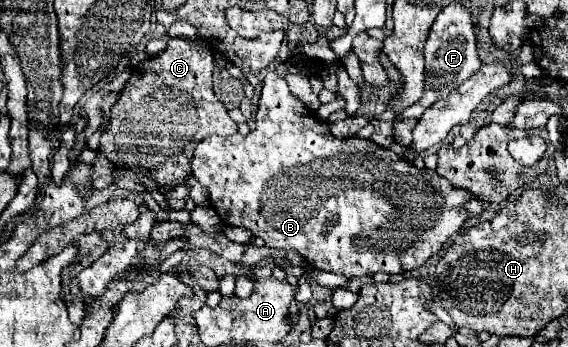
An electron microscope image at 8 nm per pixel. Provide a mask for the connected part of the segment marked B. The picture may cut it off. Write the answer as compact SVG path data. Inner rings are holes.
M268 71L262 81L256 129L246 137L234 133L228 137L212 135L202 139L194 149L192 175L208 189L210 203L226 225L250 229L266 247L294 249L312 267L346 277L374 275L378 271L398 275L420 267L460 231L468 219L462 205L474 199L468 191L452 187L436 171L418 169L372 141L332 137L328 125L318 121L306 105L290 93L288 83L276 71ZM328 213L338 215L338 225L326 225Z

